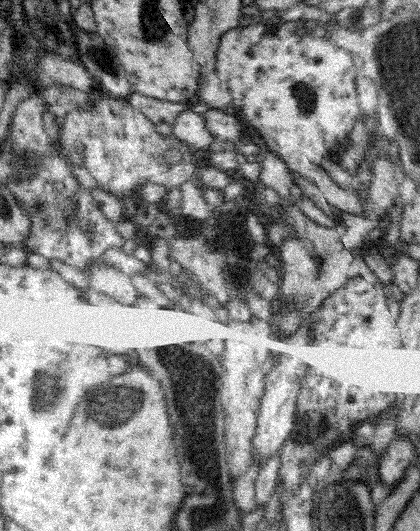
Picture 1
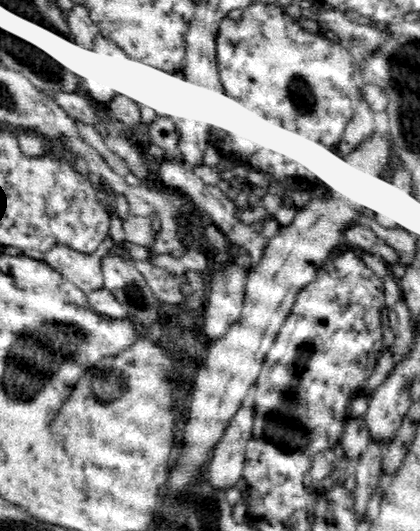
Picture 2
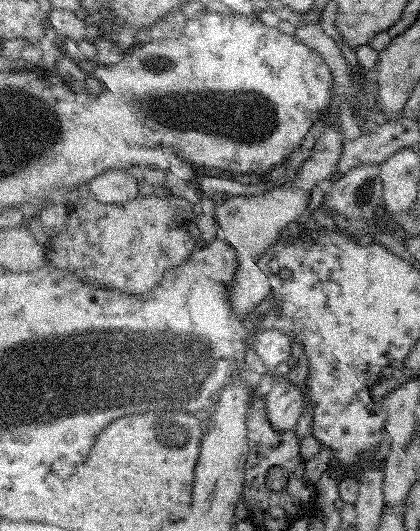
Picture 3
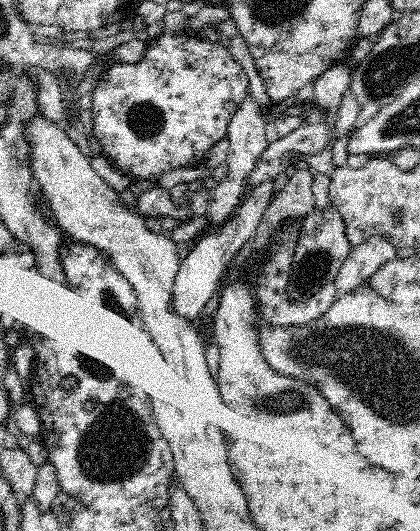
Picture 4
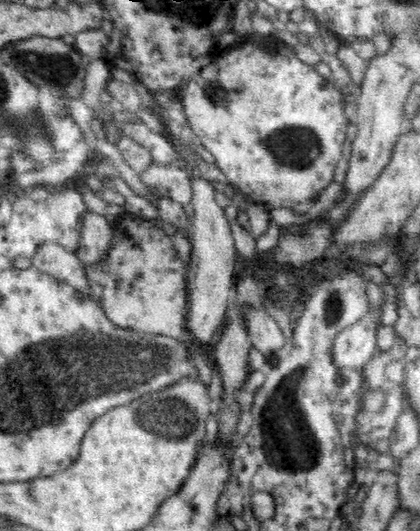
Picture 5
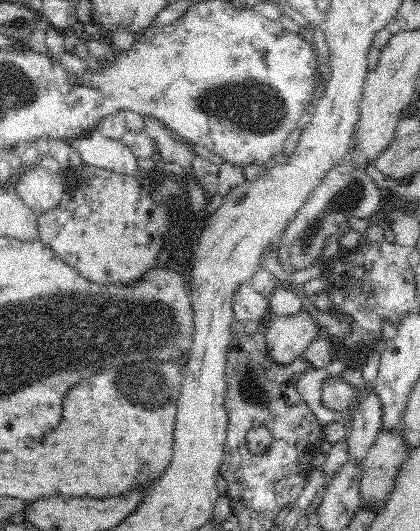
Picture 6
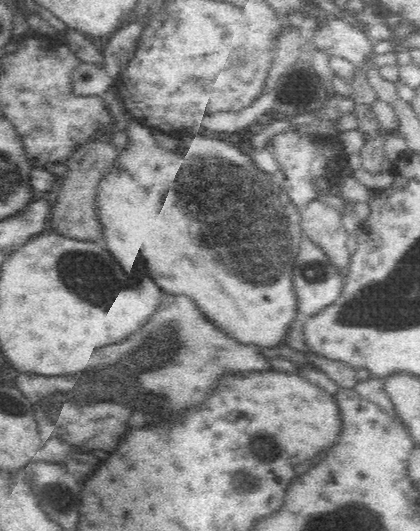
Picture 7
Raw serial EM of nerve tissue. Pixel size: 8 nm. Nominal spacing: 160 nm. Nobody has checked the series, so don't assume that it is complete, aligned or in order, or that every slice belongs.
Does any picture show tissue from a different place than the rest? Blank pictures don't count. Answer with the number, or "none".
7

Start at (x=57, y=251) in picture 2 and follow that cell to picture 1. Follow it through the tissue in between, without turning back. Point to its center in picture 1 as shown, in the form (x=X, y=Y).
(x=116, y=284)

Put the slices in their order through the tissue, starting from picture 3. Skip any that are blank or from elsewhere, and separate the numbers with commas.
3, 6, 5, 4, 2, 1

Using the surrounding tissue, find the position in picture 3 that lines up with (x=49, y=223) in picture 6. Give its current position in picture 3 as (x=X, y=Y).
(x=75, y=263)

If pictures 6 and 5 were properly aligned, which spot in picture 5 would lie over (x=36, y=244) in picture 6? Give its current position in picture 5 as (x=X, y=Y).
(x=59, y=276)

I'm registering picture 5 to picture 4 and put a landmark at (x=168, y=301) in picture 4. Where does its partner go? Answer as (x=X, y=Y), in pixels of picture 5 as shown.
(x=275, y=336)

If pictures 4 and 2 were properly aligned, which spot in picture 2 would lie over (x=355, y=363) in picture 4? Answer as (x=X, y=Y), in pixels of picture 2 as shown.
(x=58, y=345)

